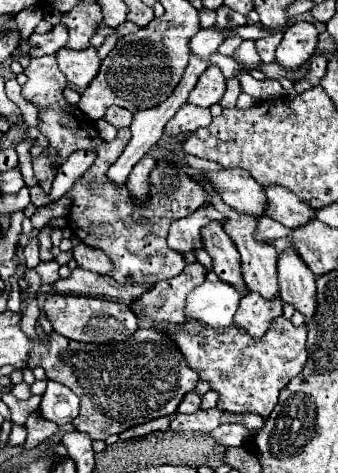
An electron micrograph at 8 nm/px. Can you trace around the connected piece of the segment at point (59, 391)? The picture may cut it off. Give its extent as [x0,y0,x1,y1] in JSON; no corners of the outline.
[39,381,79,425]

